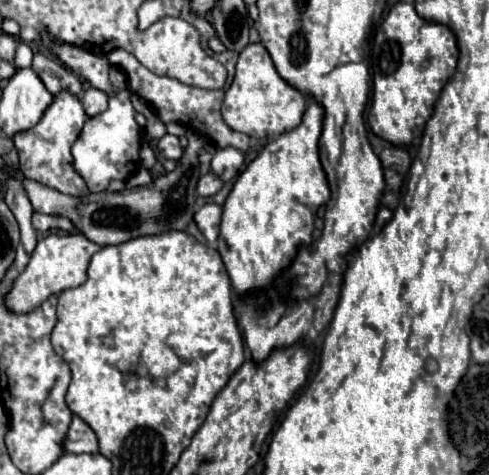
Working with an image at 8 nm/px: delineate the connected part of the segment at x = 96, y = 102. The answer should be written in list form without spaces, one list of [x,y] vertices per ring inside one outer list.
[[[91,87],[91,89],[85,91],[81,103],[83,103],[83,107],[85,107],[85,113],[87,113],[89,117],[93,117],[93,115],[103,113],[103,111],[107,109],[107,95],[105,95],[103,91]]]

